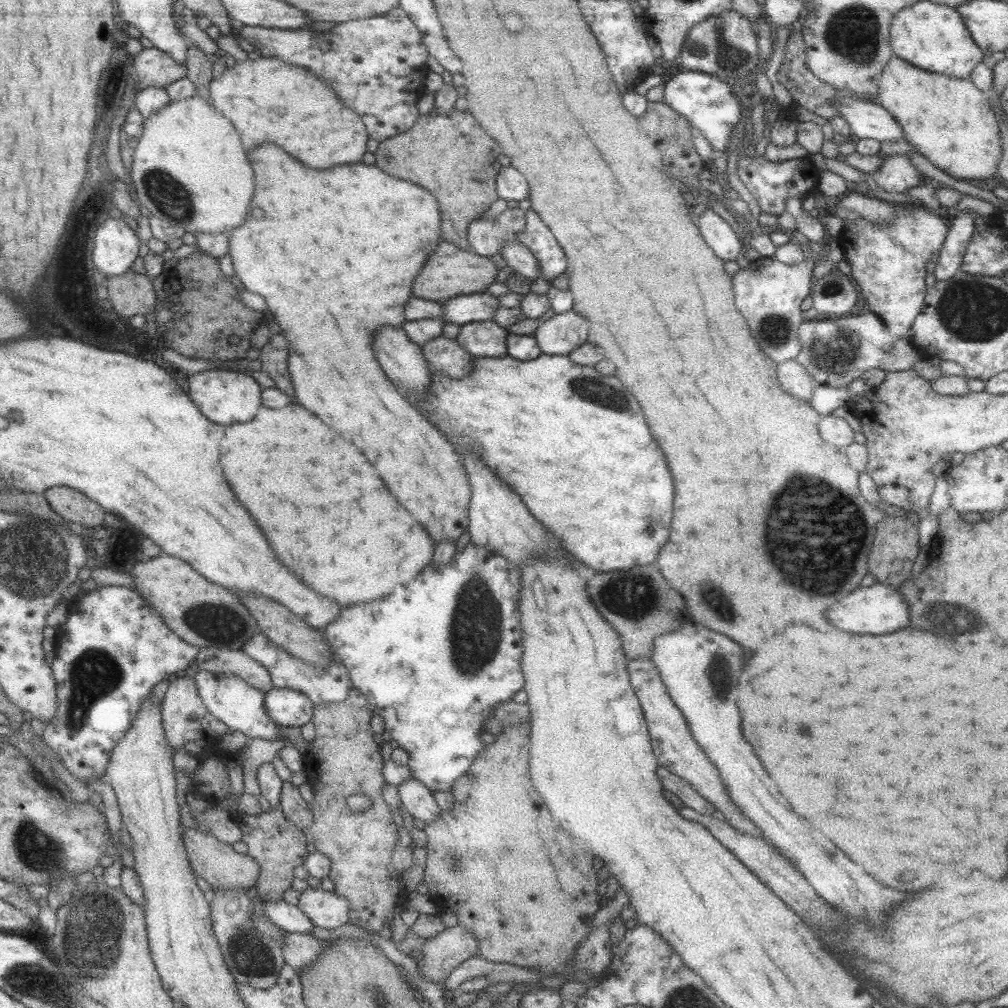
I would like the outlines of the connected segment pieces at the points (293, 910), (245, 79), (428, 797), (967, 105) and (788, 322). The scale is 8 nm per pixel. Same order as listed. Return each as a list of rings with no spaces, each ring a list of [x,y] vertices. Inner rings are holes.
[[[283,899],[278,901],[264,901],[263,914],[275,926],[284,932],[309,933],[312,922],[295,905],[288,904]]]
[[[259,56],[255,60],[247,57],[243,62],[226,68],[219,78],[212,78],[208,91],[213,108],[235,126],[245,150],[261,142],[273,142],[311,168],[329,168],[345,162],[358,163],[365,154],[365,142],[369,136],[359,116],[355,116],[353,110],[347,110],[347,106],[339,102],[329,86],[325,86],[319,78],[315,78],[313,74],[309,74],[309,70],[303,70],[301,66],[287,66],[287,62],[281,62],[277,57]]]
[[[406,778],[403,784],[396,788],[400,804],[411,817],[418,818],[427,824],[439,816],[441,810],[435,804],[432,792],[416,778]]]
[[[891,56],[883,67],[877,81],[877,104],[887,110],[901,127],[904,140],[922,154],[933,166],[949,177],[960,181],[975,182],[993,179],[1001,158],[1000,128],[987,99],[987,92],[977,89],[969,78],[953,79],[941,74],[927,72],[904,62],[903,58]]]
[[[815,256],[811,259],[804,257],[803,262],[787,267],[773,257],[759,257],[731,276],[737,310],[747,321],[748,329],[759,350],[769,356],[777,366],[799,354],[800,342],[796,337],[796,330],[804,321],[800,304],[810,294],[814,259]]]

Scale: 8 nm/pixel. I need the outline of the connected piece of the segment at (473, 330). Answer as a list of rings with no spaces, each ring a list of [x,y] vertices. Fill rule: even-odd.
[[[473,321],[459,326],[455,340],[473,357],[498,357],[506,354],[507,335],[496,322]]]

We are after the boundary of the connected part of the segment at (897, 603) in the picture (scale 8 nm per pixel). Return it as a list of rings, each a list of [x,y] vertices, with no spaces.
[[[874,583],[868,588],[859,588],[841,598],[837,604],[827,606],[827,620],[831,626],[851,632],[851,634],[889,634],[897,628],[905,628],[909,624],[908,608],[897,589],[884,584]]]

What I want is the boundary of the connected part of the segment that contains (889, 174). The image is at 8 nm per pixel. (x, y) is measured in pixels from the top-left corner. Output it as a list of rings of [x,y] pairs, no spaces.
[[[899,154],[885,156],[875,173],[871,173],[879,190],[897,194],[907,194],[907,190],[919,186],[920,175],[909,158]]]

